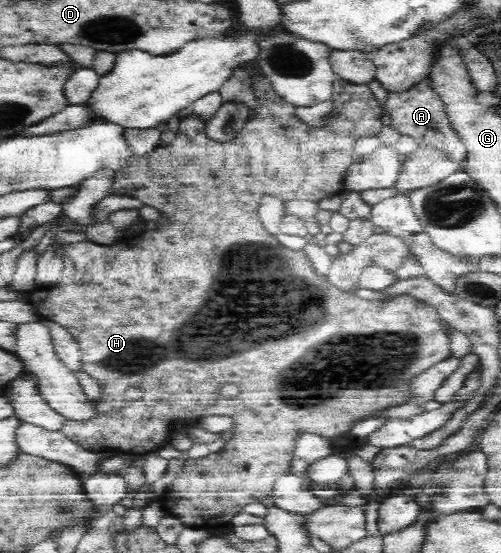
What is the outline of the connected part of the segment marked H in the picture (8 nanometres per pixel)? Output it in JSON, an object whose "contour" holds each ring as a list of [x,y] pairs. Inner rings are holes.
{"contour":[[[257,70],[253,72],[249,87],[254,92],[256,105],[254,105],[254,109],[251,109],[249,119],[240,130],[240,134],[236,136],[236,139],[232,139],[232,141],[216,141],[216,139],[212,139],[205,132],[208,117],[194,115],[191,118],[186,118],[181,122],[175,123],[177,136],[176,140],[171,144],[160,145],[157,149],[154,149],[153,153],[144,156],[130,157],[125,167],[116,172],[116,179],[110,189],[111,194],[136,198],[146,206],[156,209],[156,212],[159,214],[158,221],[146,224],[142,231],[127,234],[110,245],[93,244],[86,241],[64,245],[62,281],[51,286],[42,286],[40,289],[32,292],[28,299],[31,304],[35,304],[42,321],[58,324],[72,334],[72,337],[80,346],[81,369],[88,373],[88,375],[91,375],[96,380],[96,383],[98,383],[98,388],[100,388],[98,397],[89,399],[90,407],[92,407],[93,411],[92,417],[88,417],[88,419],[67,419],[66,417],[66,421],[58,429],[59,433],[62,433],[62,435],[70,439],[78,447],[90,452],[105,451],[145,454],[149,451],[156,451],[165,445],[166,442],[169,442],[171,424],[176,419],[195,421],[199,417],[212,413],[232,418],[233,437],[226,441],[225,447],[200,459],[185,459],[183,470],[178,472],[176,479],[170,484],[170,489],[165,493],[161,493],[157,500],[166,513],[178,518],[180,524],[188,527],[204,528],[209,531],[217,530],[224,525],[230,524],[233,517],[240,513],[244,506],[220,507],[222,503],[214,503],[214,507],[194,507],[194,505],[190,505],[189,500],[192,497],[192,493],[200,497],[200,499],[196,499],[198,503],[212,505],[210,497],[214,497],[214,495],[210,495],[210,492],[206,491],[258,489],[260,493],[266,493],[266,495],[256,497],[256,501],[268,507],[274,506],[275,497],[273,491],[278,483],[278,477],[282,477],[282,474],[290,472],[290,465],[293,463],[292,453],[298,447],[302,434],[323,436],[323,439],[330,443],[330,446],[338,455],[340,453],[354,453],[354,451],[368,446],[368,439],[354,441],[352,427],[356,423],[364,421],[364,419],[375,417],[378,412],[386,411],[391,407],[398,407],[410,401],[413,397],[414,378],[421,376],[433,365],[438,365],[441,361],[452,356],[448,336],[440,328],[440,324],[438,324],[439,315],[432,307],[427,307],[415,301],[412,297],[404,295],[396,296],[394,301],[386,303],[383,301],[365,301],[356,295],[341,293],[326,280],[326,276],[321,276],[315,272],[303,250],[293,250],[281,244],[276,234],[270,234],[264,228],[264,224],[260,222],[260,217],[257,215],[259,207],[258,199],[263,194],[274,194],[286,201],[306,199],[308,201],[319,202],[321,199],[341,195],[345,191],[344,181],[346,173],[348,173],[350,166],[355,163],[353,150],[356,142],[360,137],[377,136],[386,121],[384,108],[378,105],[368,84],[353,84],[339,77],[334,80],[334,93],[348,93],[348,99],[342,101],[342,105],[336,107],[335,113],[337,114],[332,128],[324,129],[312,128],[300,122],[295,112],[296,105],[286,103],[286,100],[283,100],[276,93],[272,82],[262,72]],[[150,341],[160,341],[162,343],[162,353],[156,353]],[[304,345],[308,345],[312,349],[310,351],[312,357],[304,357]],[[220,383],[234,383],[238,387],[238,393],[229,398],[216,396],[214,389]],[[134,388],[139,391],[138,397],[129,396],[130,391]]]}

